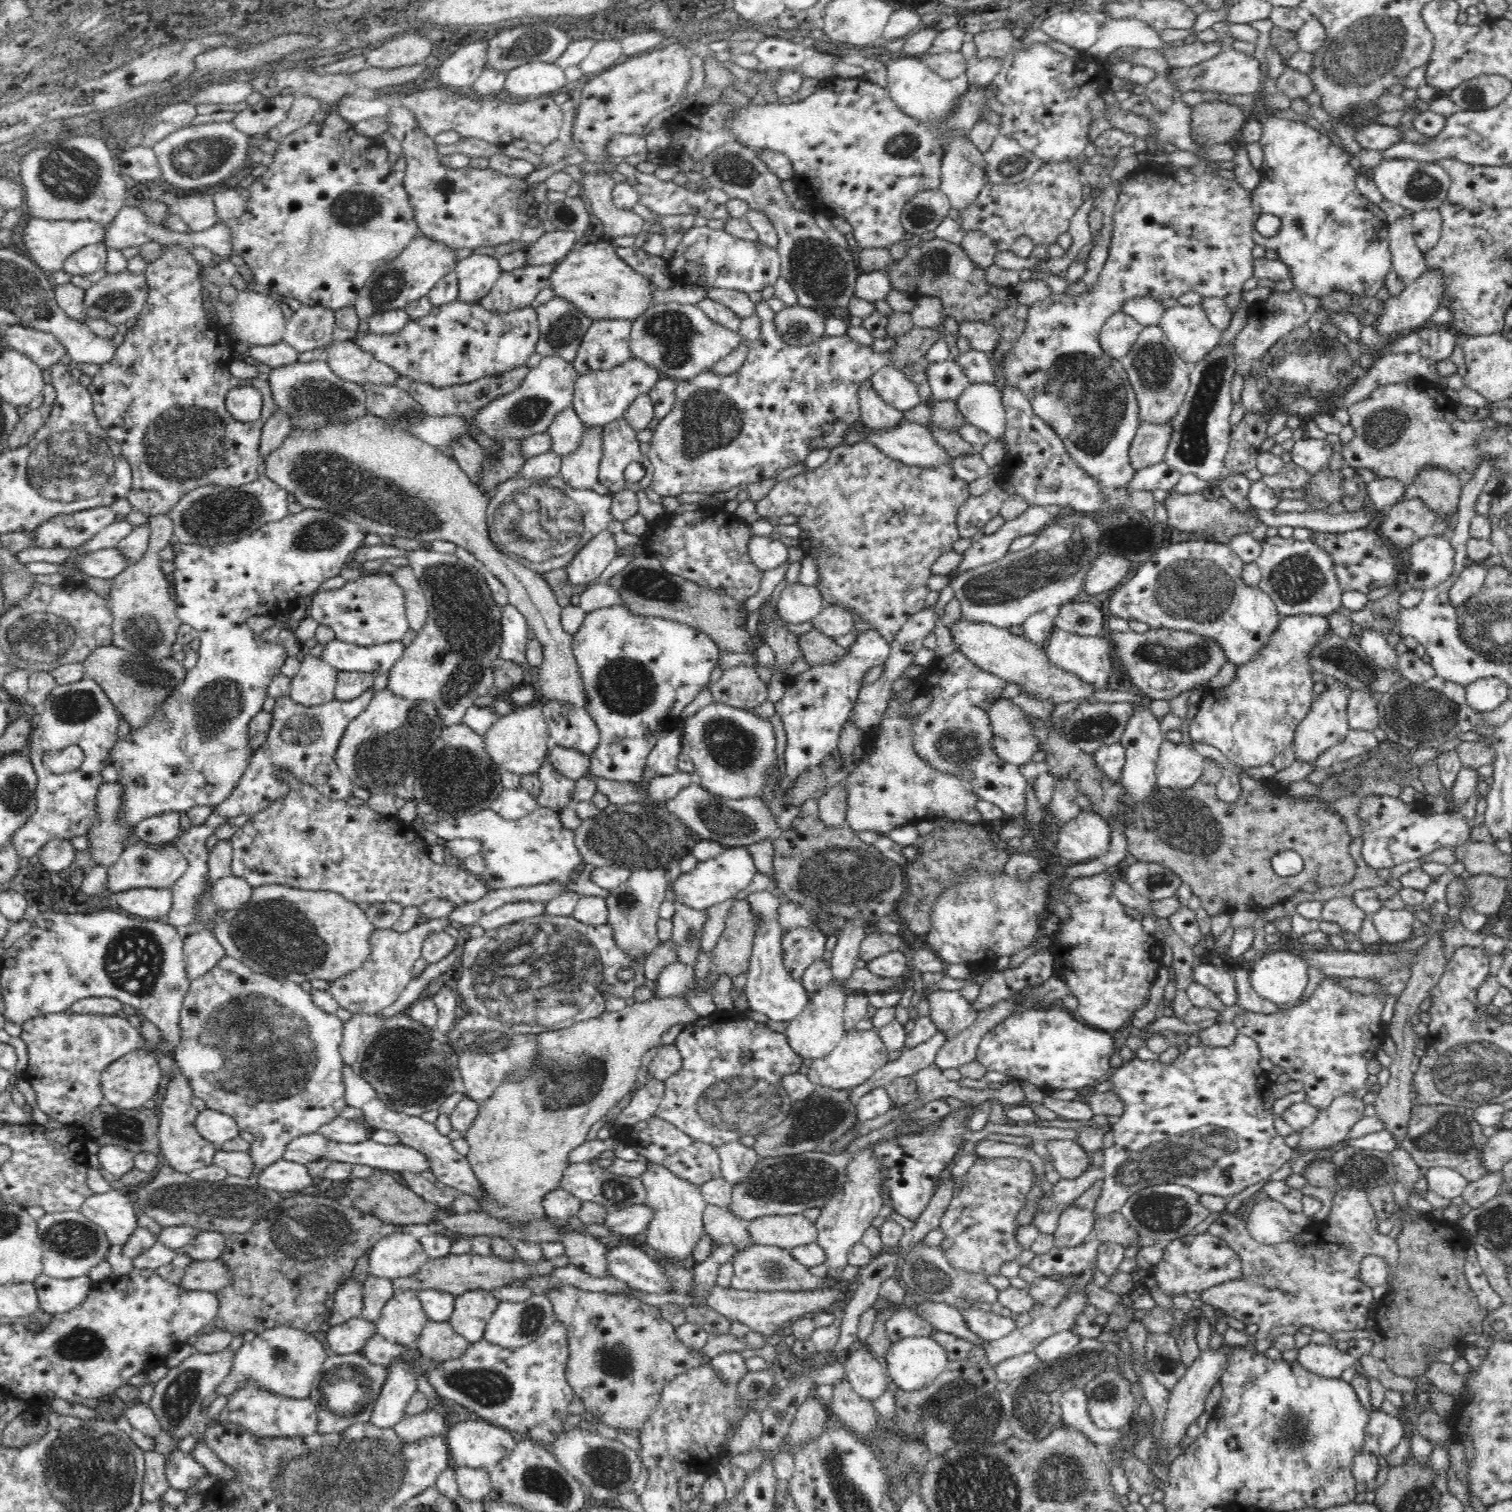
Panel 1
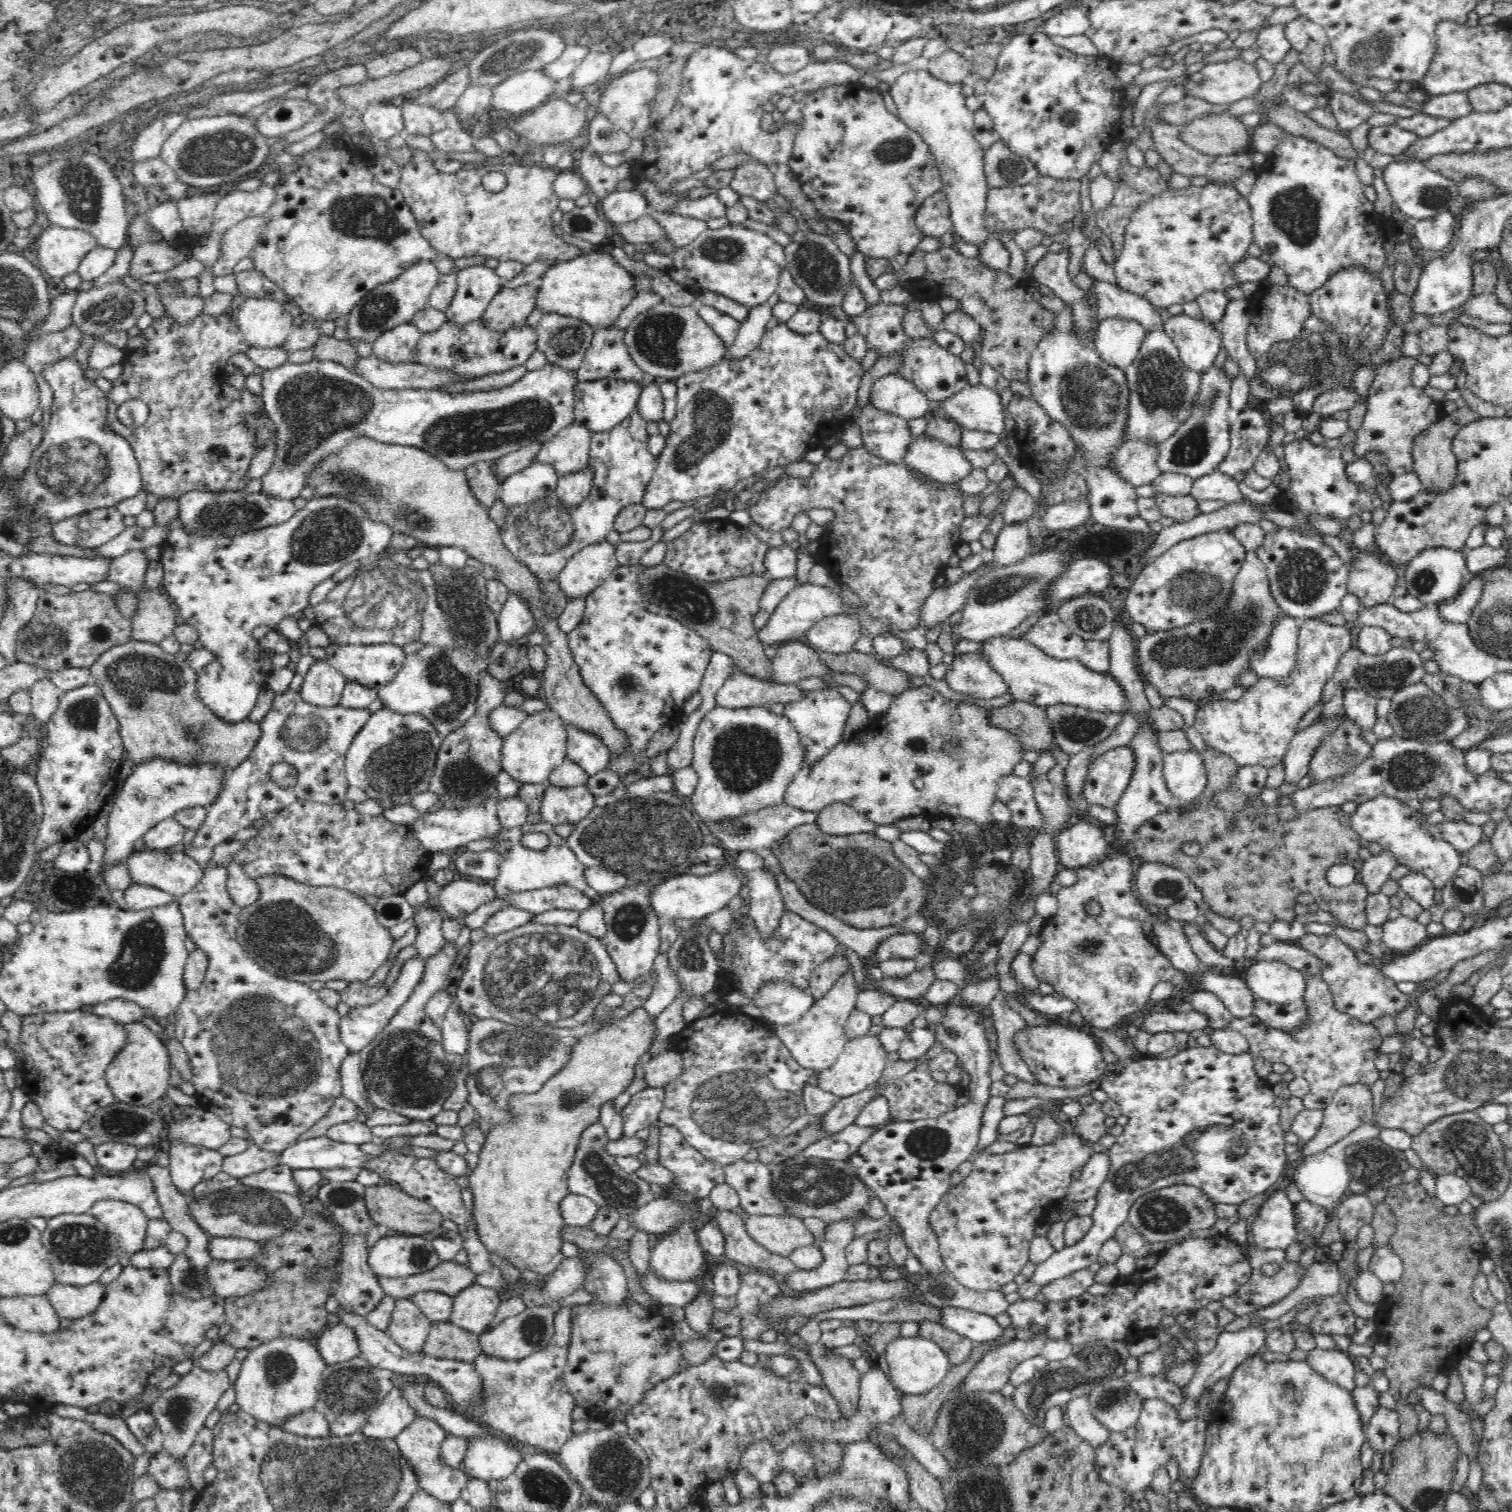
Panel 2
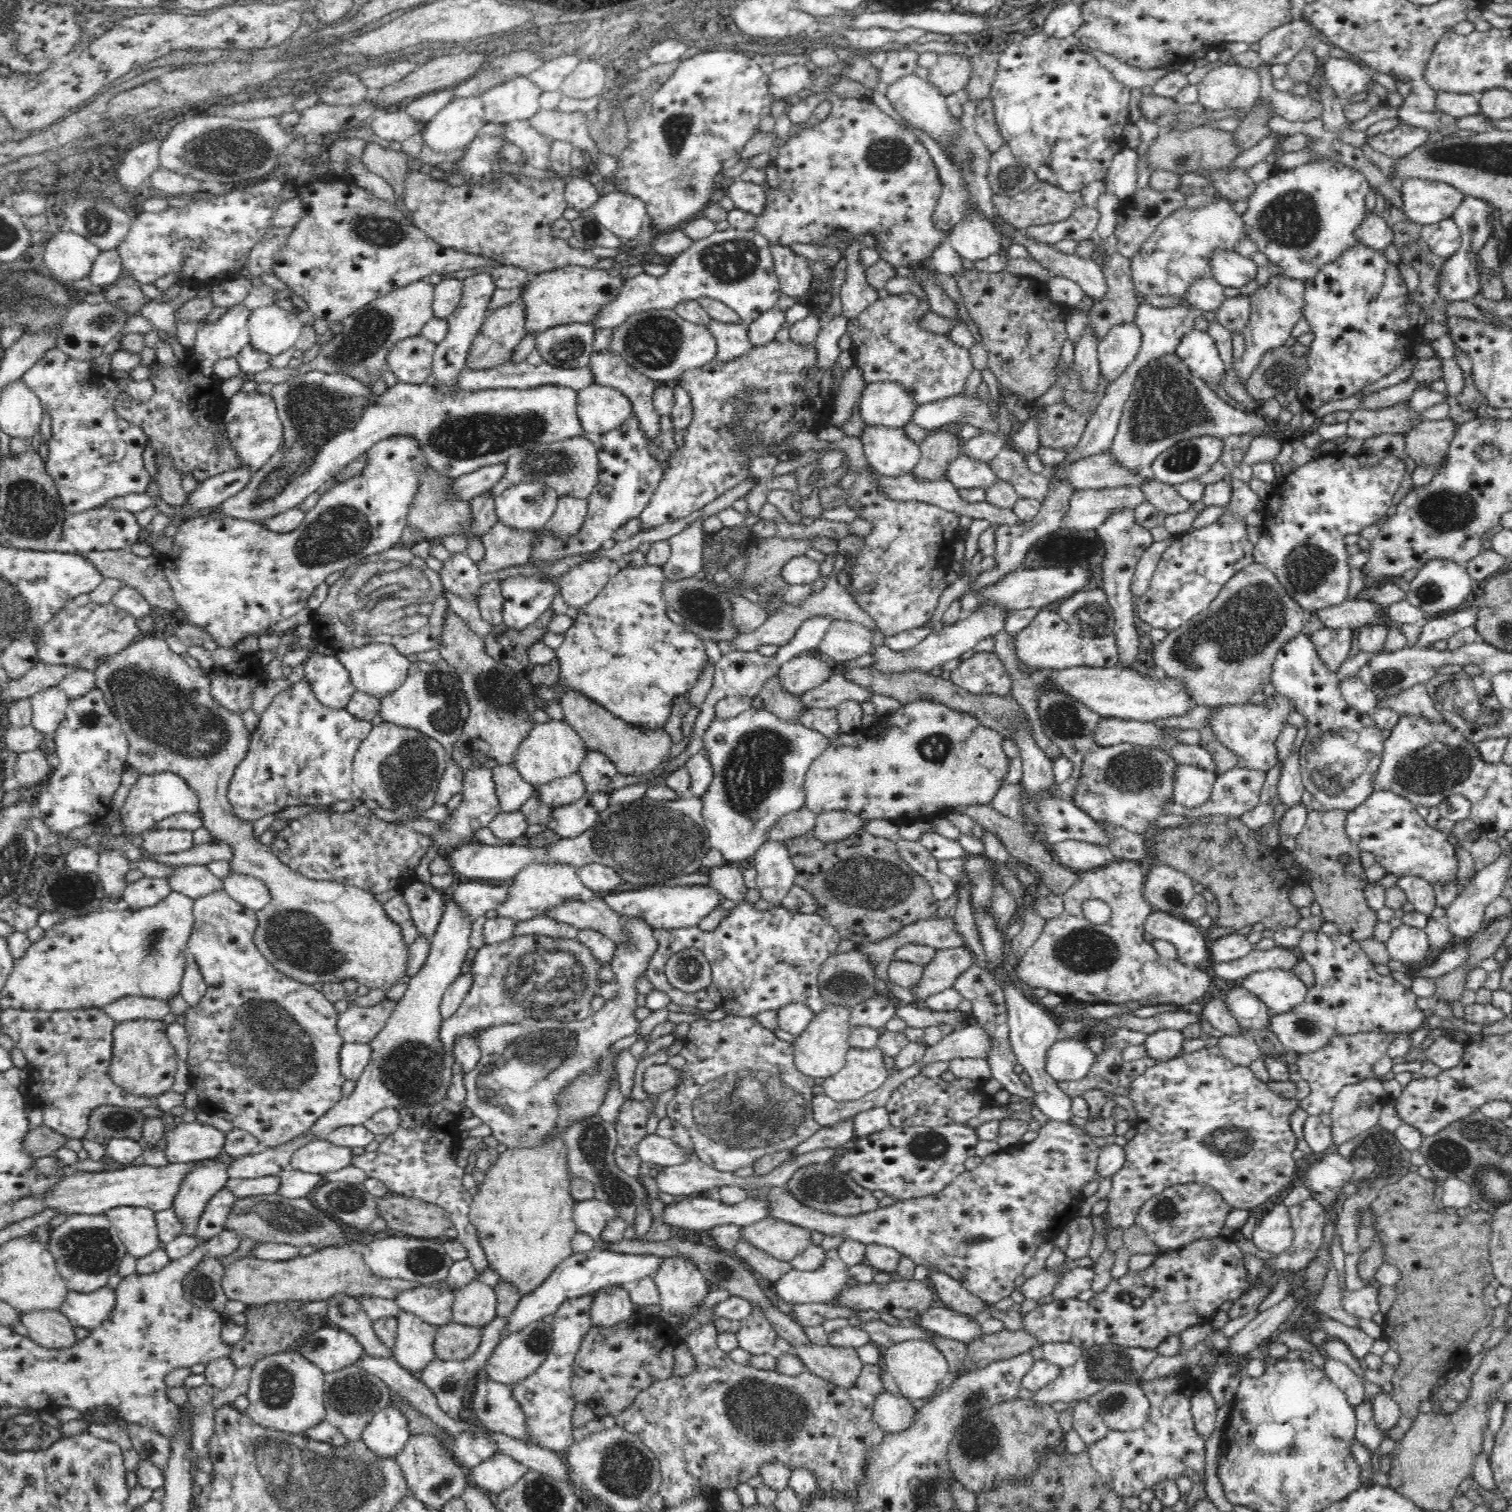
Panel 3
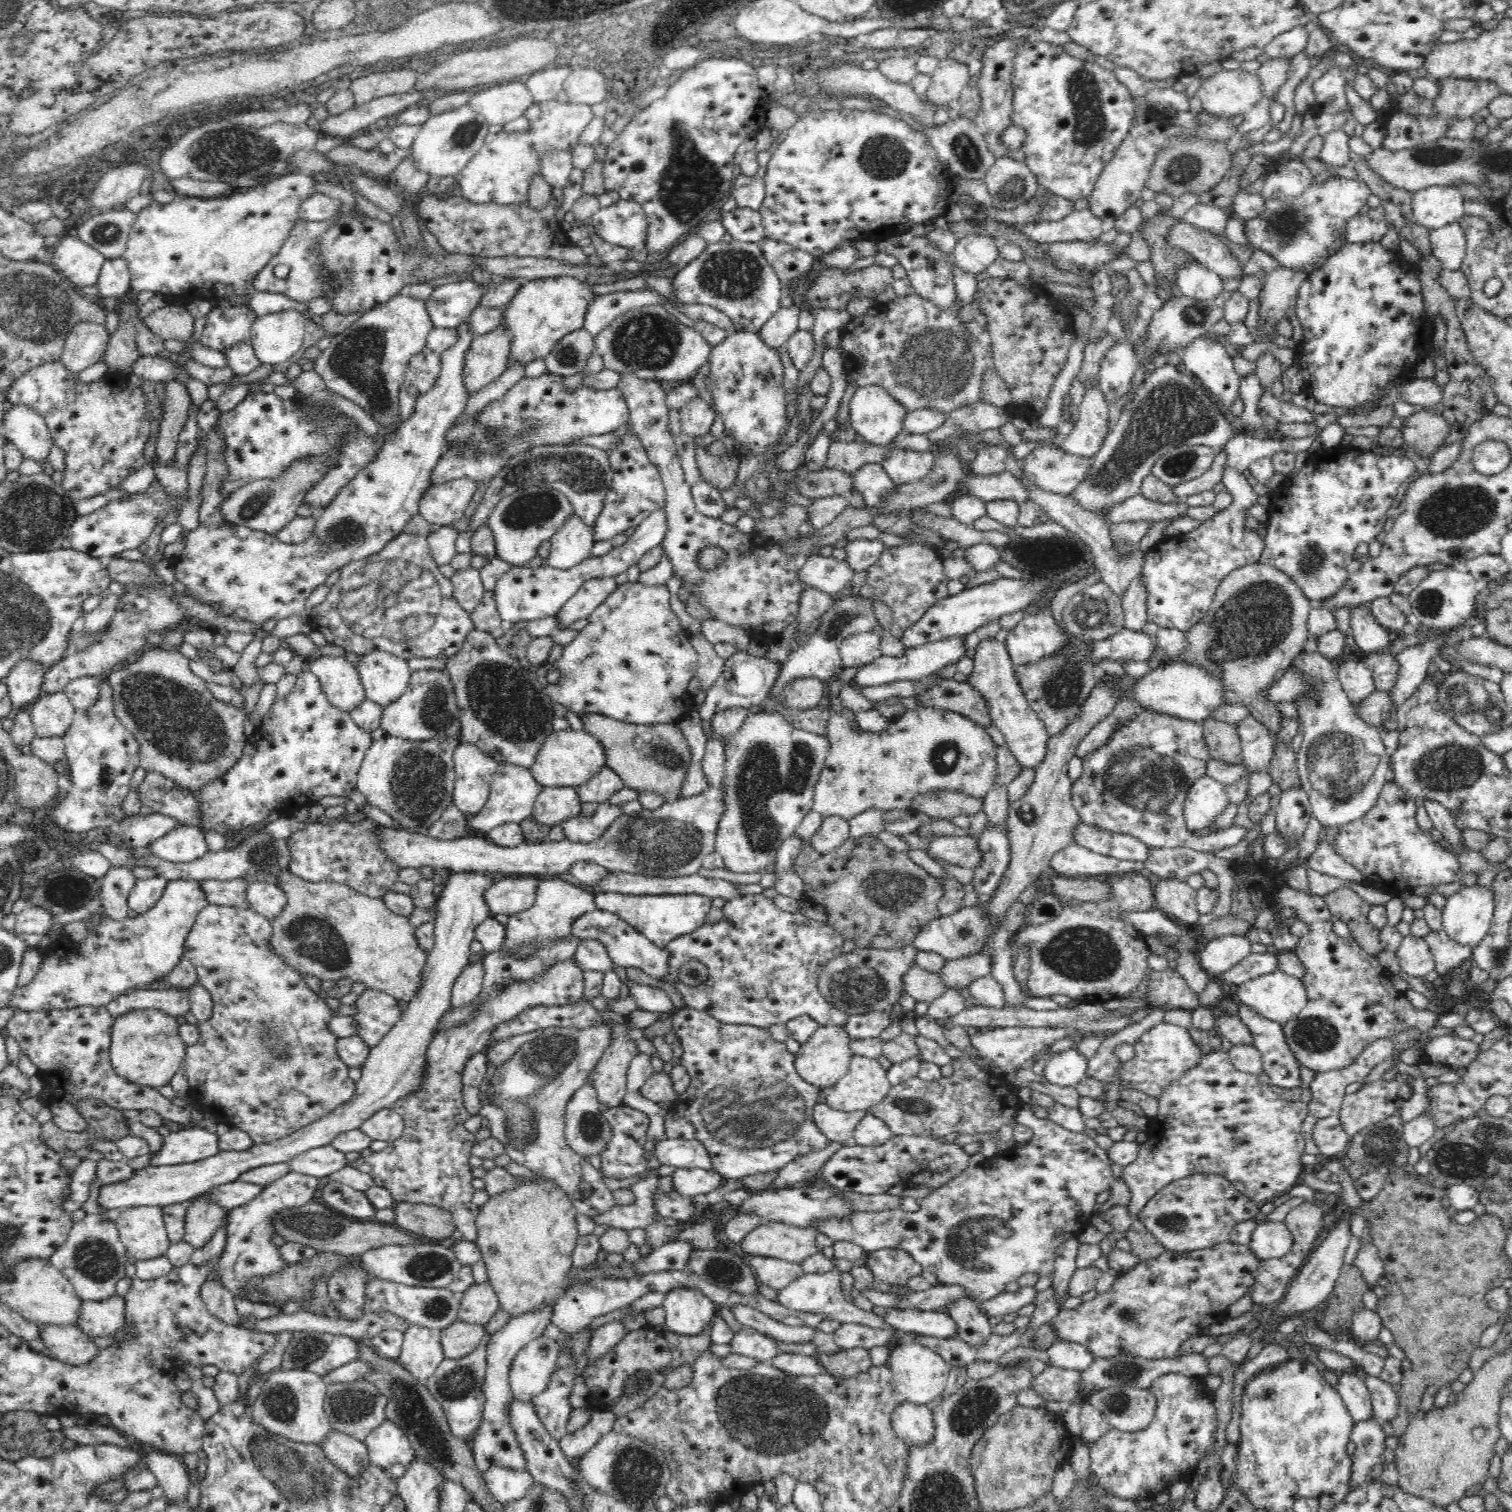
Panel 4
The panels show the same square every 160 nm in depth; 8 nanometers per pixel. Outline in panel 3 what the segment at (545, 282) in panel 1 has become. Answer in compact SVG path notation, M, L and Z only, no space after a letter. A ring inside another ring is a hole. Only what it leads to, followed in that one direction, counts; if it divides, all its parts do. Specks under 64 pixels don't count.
M521 298L502 306L502 308L496 308L492 314L487 315L474 338L467 356L466 366L472 370L488 370L488 368L496 368L496 366L510 361L514 348L527 334L525 322L526 309Z

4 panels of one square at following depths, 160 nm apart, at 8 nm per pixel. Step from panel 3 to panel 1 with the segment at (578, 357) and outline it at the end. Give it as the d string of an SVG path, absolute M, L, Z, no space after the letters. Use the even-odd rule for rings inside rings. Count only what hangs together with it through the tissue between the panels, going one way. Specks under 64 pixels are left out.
M558 296L540 305L536 312L539 322L536 352L542 357L560 356L573 363L593 320L575 304Z

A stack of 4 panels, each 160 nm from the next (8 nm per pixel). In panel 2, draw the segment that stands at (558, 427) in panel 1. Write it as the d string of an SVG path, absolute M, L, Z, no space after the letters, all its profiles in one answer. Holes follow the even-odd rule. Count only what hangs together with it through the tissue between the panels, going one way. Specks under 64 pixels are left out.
M572 422L544 443L533 462L549 464L559 477L582 472L589 464L591 433L585 426Z

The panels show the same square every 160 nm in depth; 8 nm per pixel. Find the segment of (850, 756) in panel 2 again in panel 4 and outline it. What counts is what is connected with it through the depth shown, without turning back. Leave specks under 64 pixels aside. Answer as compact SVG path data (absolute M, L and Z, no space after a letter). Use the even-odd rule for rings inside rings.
M840 674L830 678L826 682L826 697L829 702L827 721L827 736L830 740L831 750L828 756L826 756L826 762L824 762L824 768L818 778L818 784L814 788L814 802L813 810L819 812L823 817L828 816L839 816L849 821L854 818L857 814L862 814L869 808L876 808L887 812L894 809L907 809L910 810L909 806L911 800L917 796L917 794L925 793L926 791L960 791L964 794L970 794L976 798L984 798L988 791L992 788L995 778L997 777L997 762L995 759L996 755L996 744L992 741L992 738L986 732L986 728L982 725L978 725L974 721L970 720L967 716L950 712L944 709L937 709L934 707L916 707L915 709L908 709L902 718L889 722L889 728L884 733L868 733L858 728L854 730L852 726L857 724L856 716L852 710L846 708L846 705L842 705L842 697L840 697L840 690L842 690L843 682L840 680Z

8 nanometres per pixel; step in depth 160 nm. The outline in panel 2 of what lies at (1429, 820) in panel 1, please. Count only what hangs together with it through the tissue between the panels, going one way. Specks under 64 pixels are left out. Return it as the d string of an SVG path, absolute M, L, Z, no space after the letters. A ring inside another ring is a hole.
M1424 818L1422 827L1428 829L1430 836L1435 839L1448 841L1460 855L1463 852L1467 853L1478 843L1482 842L1482 836L1484 836L1482 825L1470 824L1464 820L1462 822L1448 822L1444 819L1437 825L1430 825ZM1382 850L1379 855L1372 855L1367 861L1363 861L1362 883L1369 894L1381 892L1384 884L1391 878L1392 869L1398 865L1398 859L1385 850Z

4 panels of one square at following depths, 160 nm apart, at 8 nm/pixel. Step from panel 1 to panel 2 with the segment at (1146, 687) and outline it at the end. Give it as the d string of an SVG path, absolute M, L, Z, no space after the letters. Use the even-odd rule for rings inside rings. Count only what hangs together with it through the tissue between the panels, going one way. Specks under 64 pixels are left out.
M1248 550L1242 568L1233 580L1232 598L1230 602L1220 610L1215 620L1209 618L1204 622L1192 623L1182 628L1170 631L1158 631L1155 634L1147 634L1139 638L1137 644L1137 664L1147 680L1159 691L1162 697L1182 697L1193 700L1214 700L1222 696L1222 692L1230 688L1238 687L1240 676L1247 671L1252 672L1249 659L1253 651L1264 649L1269 642L1272 632L1277 626L1277 621L1285 615L1280 606L1275 602L1271 594L1270 583L1266 576L1266 565L1258 558L1257 551Z

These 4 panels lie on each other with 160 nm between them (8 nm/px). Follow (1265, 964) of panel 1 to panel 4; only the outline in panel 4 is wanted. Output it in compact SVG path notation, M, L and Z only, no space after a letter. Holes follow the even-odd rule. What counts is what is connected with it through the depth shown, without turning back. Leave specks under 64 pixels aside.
M1280 970L1238 985L1235 998L1276 1022L1290 1022L1308 1002L1307 988L1298 977Z

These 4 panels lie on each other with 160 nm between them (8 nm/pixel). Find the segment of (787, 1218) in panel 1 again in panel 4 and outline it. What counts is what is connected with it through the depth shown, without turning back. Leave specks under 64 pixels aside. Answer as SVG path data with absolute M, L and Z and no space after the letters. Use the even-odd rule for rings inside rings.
M771 1221L748 1233L741 1247L746 1256L753 1254L801 1263L819 1251L816 1240L817 1232L814 1229Z

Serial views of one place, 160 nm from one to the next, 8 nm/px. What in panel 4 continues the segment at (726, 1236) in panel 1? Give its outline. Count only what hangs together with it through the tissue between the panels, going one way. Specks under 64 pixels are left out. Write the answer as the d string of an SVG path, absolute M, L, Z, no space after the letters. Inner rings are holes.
M748 1254L746 1260L753 1272L756 1272L756 1276L760 1278L760 1282L778 1292L806 1273L801 1263L788 1262L781 1258L766 1258Z

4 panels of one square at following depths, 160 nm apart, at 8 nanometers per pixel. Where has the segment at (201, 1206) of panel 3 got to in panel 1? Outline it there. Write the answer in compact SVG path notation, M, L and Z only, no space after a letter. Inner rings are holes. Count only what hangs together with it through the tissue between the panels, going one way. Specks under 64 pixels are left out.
M176 1066L175 1078L168 1083L164 1103L157 1109L159 1113L159 1146L164 1154L166 1164L174 1170L184 1174L190 1174L192 1170L212 1166L216 1148L212 1142L204 1139L196 1130L195 1120L198 1117L198 1110L192 1106L193 1089L190 1087L190 1080L182 1075L180 1068Z

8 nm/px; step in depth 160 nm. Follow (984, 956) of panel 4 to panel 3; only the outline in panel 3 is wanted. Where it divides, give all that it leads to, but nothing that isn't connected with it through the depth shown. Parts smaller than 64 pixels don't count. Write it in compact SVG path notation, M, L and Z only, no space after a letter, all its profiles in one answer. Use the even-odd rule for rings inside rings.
M967 946L936 950L934 960L924 967L920 982L911 992L921 1000L922 1004L925 998L954 988L956 978L975 964L975 955Z

